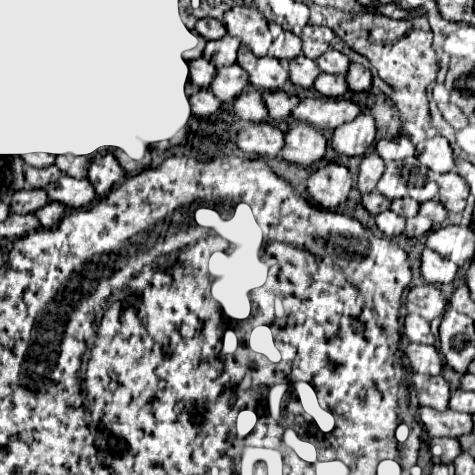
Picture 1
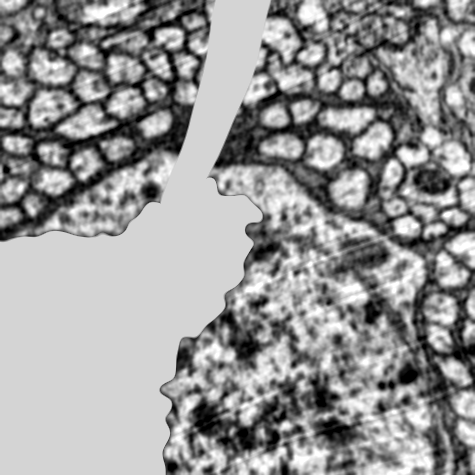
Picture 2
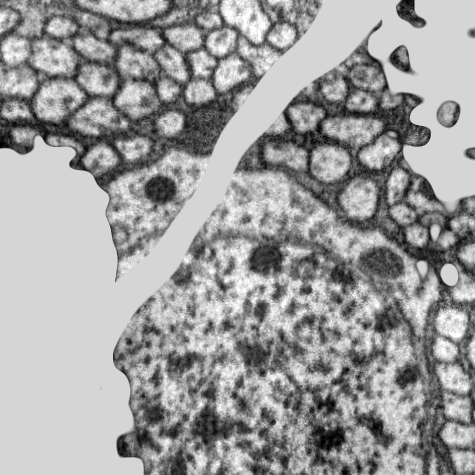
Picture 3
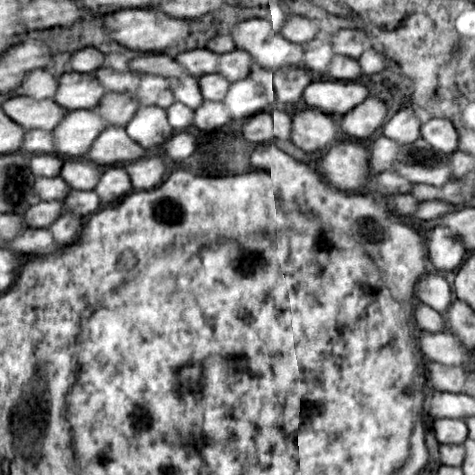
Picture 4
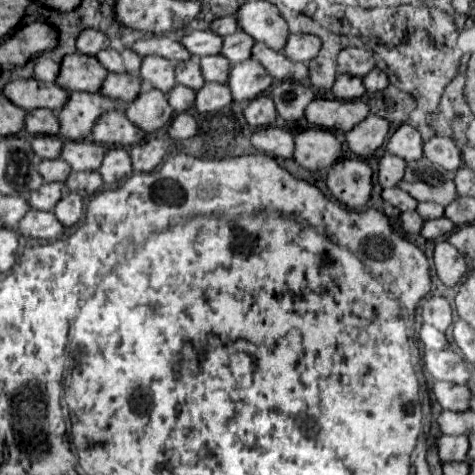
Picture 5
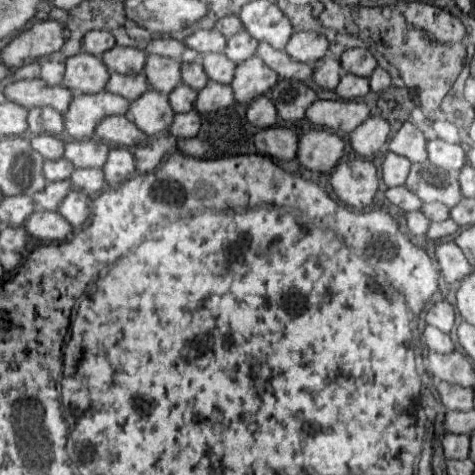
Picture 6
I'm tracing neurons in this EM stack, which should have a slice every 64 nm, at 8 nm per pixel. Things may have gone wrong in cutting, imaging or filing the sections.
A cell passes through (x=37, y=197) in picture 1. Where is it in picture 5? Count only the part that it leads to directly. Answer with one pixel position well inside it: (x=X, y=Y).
(x=45, y=198)

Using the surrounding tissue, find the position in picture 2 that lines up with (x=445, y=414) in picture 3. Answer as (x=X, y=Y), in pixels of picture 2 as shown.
(x=460, y=412)

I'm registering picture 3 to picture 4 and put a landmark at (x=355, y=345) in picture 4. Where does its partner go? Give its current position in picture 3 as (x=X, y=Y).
(x=371, y=376)

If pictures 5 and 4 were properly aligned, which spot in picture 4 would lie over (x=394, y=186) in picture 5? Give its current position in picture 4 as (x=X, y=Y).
(x=394, y=168)

